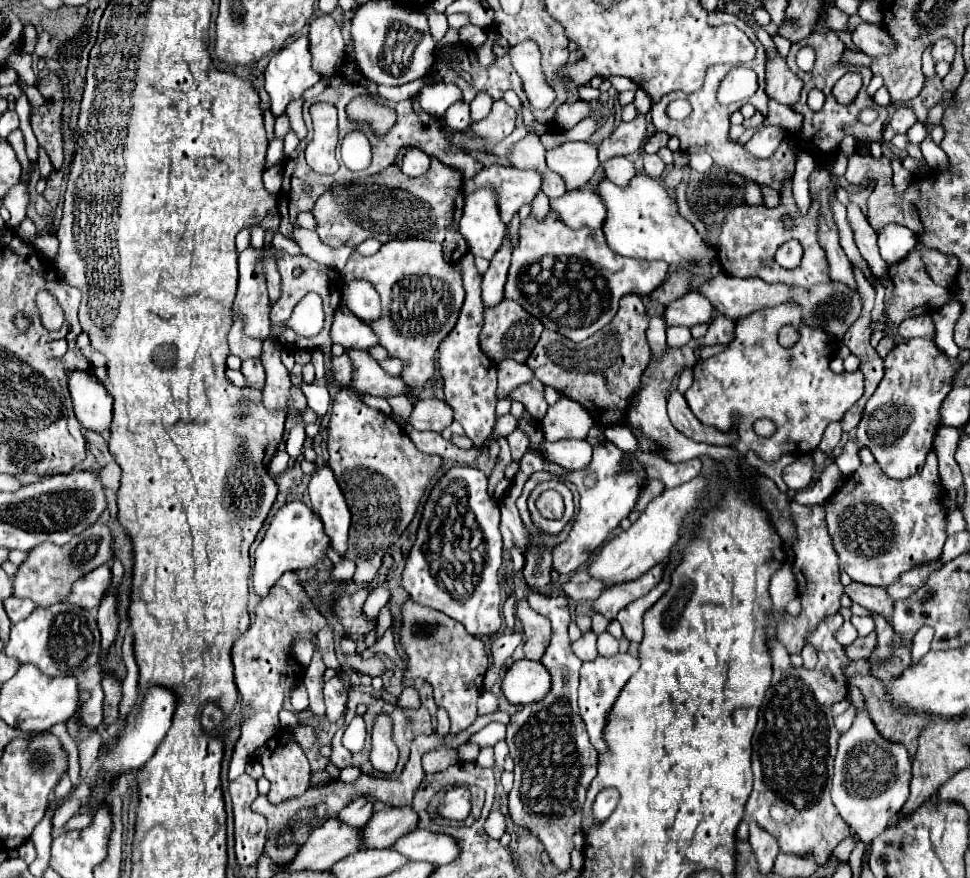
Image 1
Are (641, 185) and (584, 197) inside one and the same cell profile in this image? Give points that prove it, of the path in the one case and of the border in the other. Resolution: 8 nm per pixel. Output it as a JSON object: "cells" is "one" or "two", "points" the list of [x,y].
{"cells":"two","points":[[596,191],[596,195],[600,197],[600,199],[603,201],[604,207],[607,209],[606,218],[603,222],[602,229]]}

